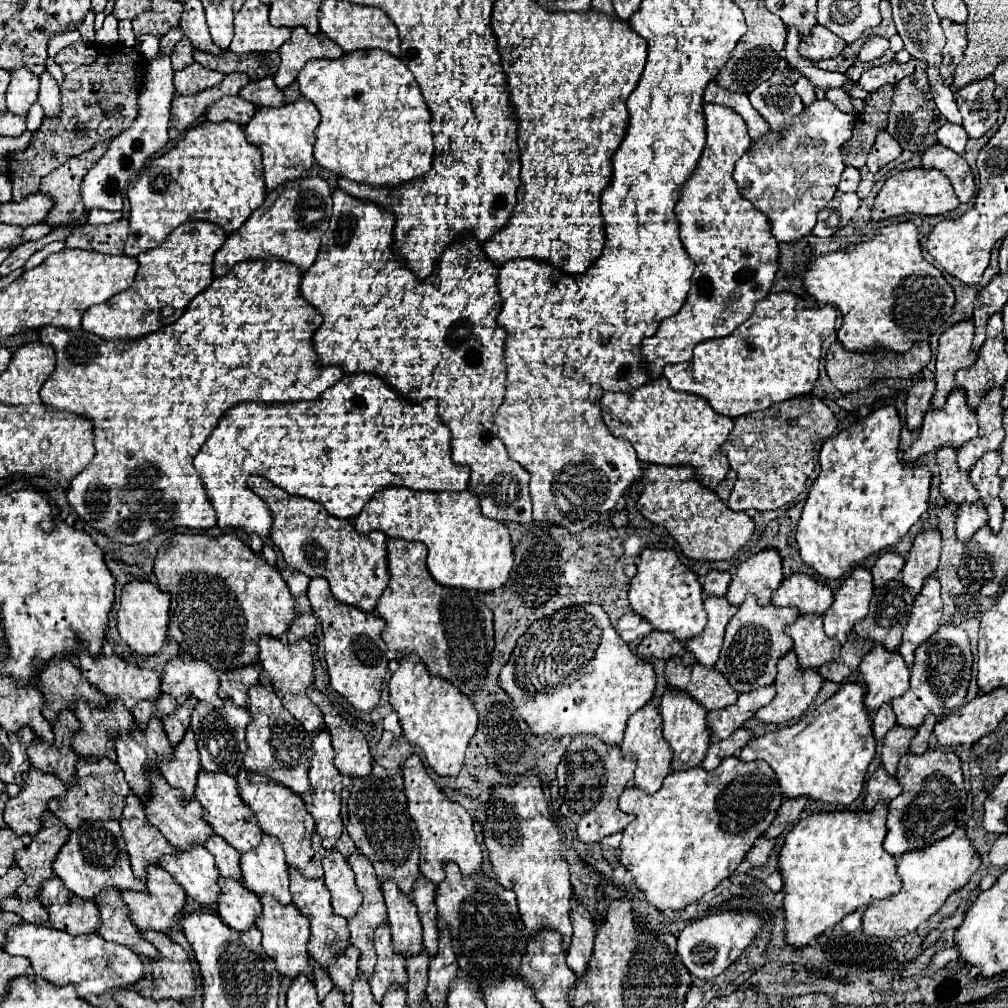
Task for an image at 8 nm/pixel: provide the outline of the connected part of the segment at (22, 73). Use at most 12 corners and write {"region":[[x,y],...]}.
{"region":[[26,69],[12,71],[6,91],[10,113],[26,115],[40,81]]}

